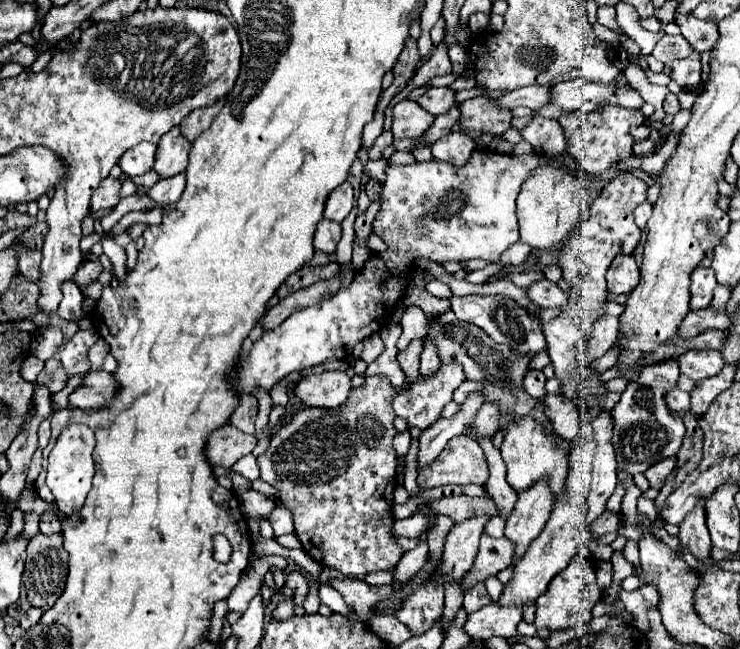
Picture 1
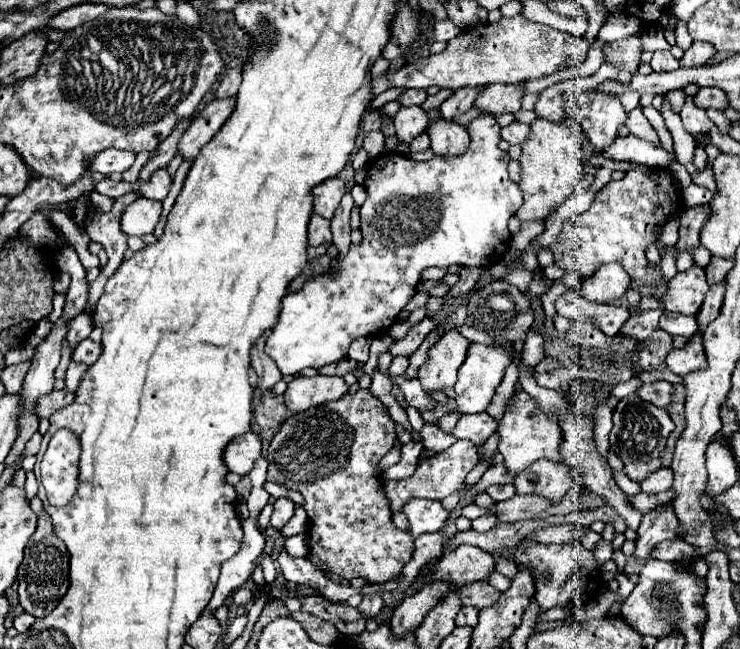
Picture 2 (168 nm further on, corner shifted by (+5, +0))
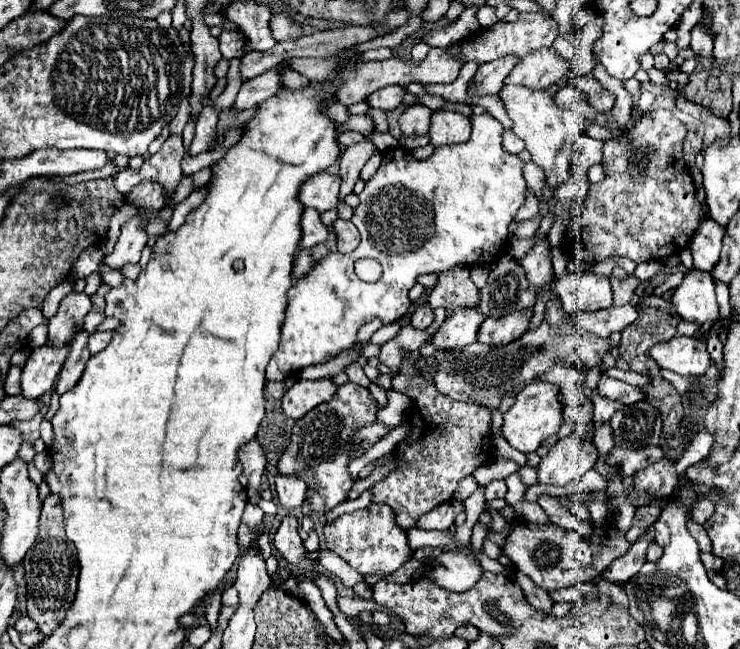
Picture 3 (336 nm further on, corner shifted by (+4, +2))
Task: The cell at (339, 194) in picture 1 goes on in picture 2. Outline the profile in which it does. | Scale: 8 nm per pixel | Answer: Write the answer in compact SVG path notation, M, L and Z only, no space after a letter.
M332 177L328 181L322 181L320 185L316 185L316 189L312 189L314 213L324 219L332 219L344 193L346 193L346 187L342 179Z

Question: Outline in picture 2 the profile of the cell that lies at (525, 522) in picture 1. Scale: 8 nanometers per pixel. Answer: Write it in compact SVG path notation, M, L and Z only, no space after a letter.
M540 459L532 463L514 481L516 493L542 495L550 501L560 501L574 487L574 483L576 481L568 465L548 459Z

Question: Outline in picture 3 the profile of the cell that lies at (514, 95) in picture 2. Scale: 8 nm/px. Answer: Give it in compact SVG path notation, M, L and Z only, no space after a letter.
M537 49L521 59L505 77L503 85L523 85L529 89L545 89L557 83L569 71L569 63L561 61L553 49Z

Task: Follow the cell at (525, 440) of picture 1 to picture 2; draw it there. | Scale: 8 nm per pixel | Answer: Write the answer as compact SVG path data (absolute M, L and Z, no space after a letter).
M516 391L514 393L512 405L506 409L504 419L502 419L502 423L498 425L496 431L500 435L500 447L498 449L504 455L504 465L514 475L524 471L528 465L532 465L538 459L562 461L560 453L558 453L558 445L562 441L558 421L550 419L526 391Z

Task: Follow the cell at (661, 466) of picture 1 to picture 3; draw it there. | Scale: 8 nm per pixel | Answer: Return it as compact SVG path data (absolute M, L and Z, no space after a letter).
M613 447L609 457L607 457L607 463L611 467L615 465L623 477L631 477L637 471L661 461L661 457L663 457L661 447L649 447L649 449L641 449L641 451Z

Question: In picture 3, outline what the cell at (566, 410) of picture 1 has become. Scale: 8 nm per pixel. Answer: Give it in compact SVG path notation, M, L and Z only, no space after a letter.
M453 267L453 271L443 271L439 275L437 287L431 291L428 303L437 309L469 309L479 303L479 289L469 279L467 267Z

